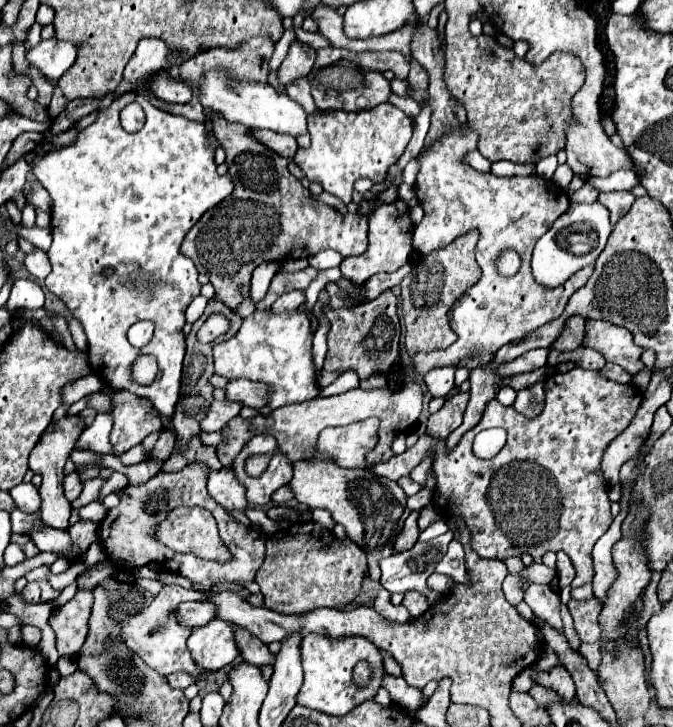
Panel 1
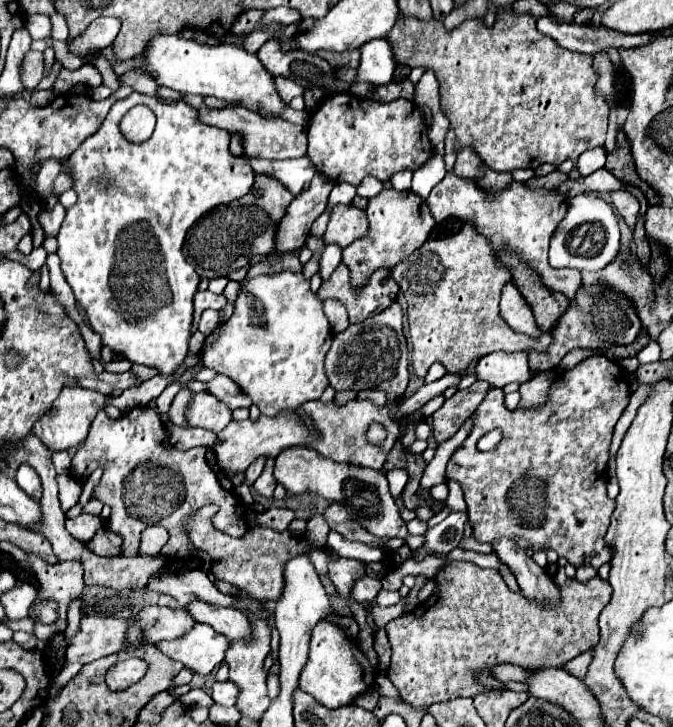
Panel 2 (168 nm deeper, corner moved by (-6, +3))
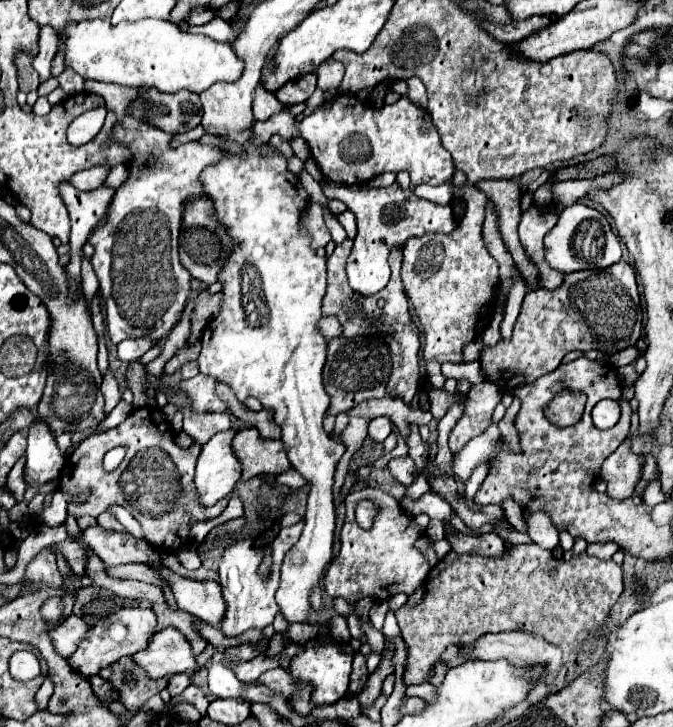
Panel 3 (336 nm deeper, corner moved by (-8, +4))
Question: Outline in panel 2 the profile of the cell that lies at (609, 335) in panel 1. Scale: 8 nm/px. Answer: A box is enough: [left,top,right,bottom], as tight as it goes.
[528,281,642,371]

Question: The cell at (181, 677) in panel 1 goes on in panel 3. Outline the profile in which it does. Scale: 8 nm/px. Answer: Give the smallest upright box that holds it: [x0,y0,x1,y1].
[168,674,192,696]

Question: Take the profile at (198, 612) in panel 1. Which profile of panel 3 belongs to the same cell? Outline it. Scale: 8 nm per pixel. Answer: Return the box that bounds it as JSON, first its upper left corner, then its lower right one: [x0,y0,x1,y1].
[68,608,158,678]

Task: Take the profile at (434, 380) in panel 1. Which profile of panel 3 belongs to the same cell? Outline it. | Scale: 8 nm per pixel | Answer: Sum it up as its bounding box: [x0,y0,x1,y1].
[442,360,486,386]

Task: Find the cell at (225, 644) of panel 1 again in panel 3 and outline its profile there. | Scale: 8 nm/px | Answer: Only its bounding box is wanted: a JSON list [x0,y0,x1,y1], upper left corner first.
[134,626,200,678]

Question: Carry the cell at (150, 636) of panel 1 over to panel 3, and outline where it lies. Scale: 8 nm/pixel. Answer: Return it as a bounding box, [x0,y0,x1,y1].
[50,614,90,658]

